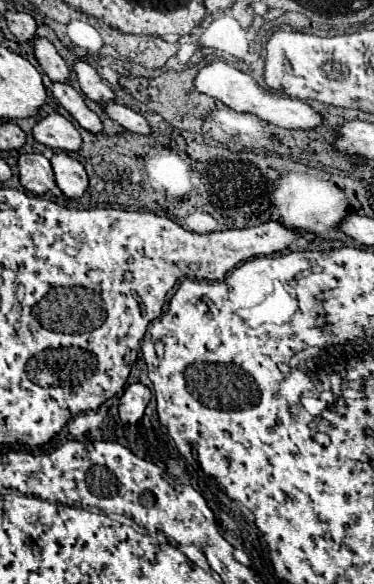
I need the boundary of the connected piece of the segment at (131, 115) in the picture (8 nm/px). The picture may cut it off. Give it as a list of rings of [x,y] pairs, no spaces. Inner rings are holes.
[[[106,102],[106,104],[102,104],[102,108],[104,108],[104,112],[106,112],[108,118],[116,120],[126,130],[136,132],[136,134],[150,134],[150,126],[148,126],[146,118],[142,114],[134,112],[132,108],[120,106],[116,102]]]

